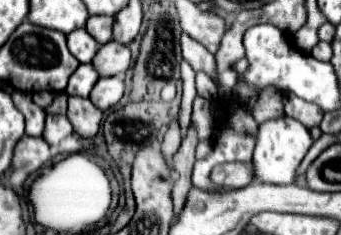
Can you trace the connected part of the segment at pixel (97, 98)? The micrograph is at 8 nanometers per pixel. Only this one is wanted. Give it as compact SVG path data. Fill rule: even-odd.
M113 75L113 77L101 77L97 81L97 85L93 87L89 99L93 101L93 105L97 105L99 109L109 109L113 105L119 103L119 99L125 93L125 77L123 75Z

